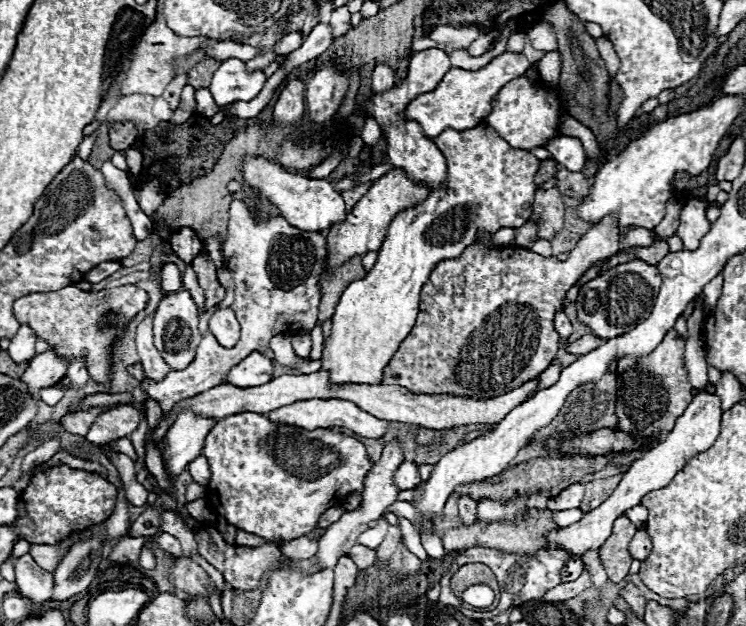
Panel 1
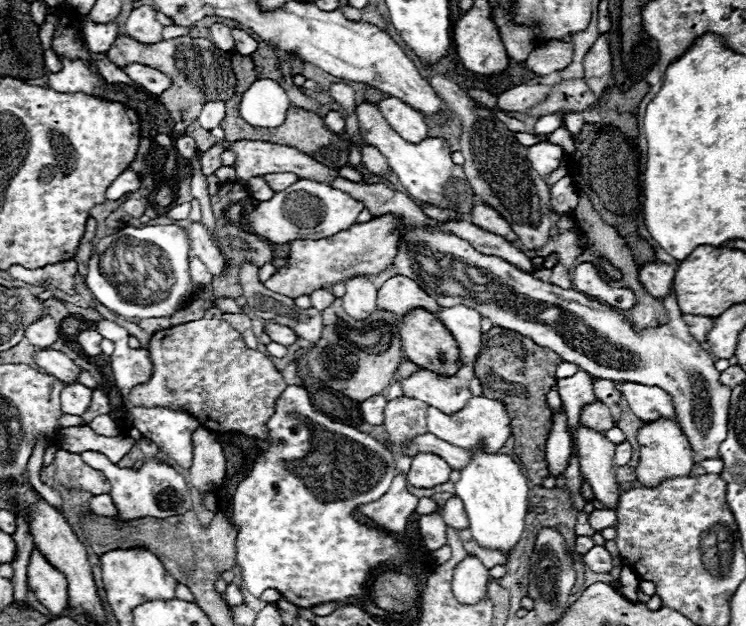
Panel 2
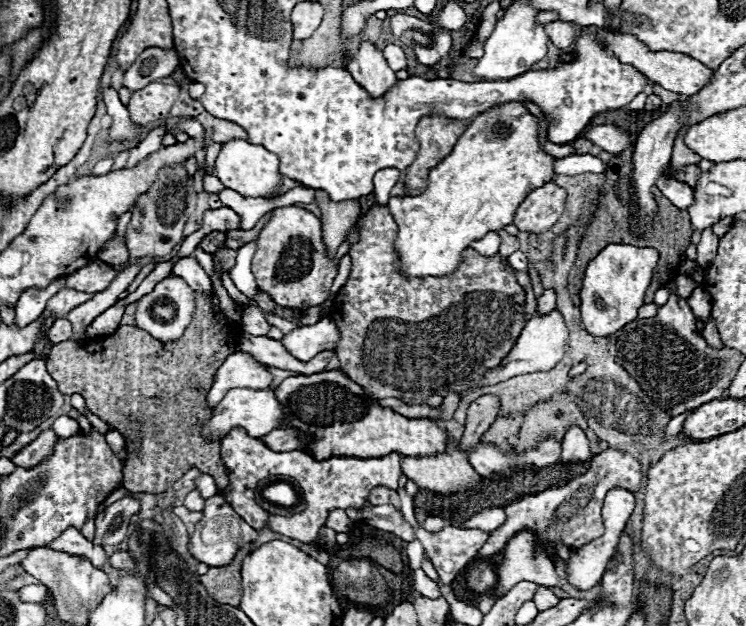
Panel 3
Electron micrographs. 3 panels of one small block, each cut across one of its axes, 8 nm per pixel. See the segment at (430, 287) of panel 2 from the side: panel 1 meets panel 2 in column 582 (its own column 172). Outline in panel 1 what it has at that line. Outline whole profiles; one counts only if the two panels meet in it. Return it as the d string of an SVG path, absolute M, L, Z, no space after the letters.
M186 290L164 296L154 314L154 346L160 350L166 364L172 370L184 370L194 360L200 340L202 334L198 330L198 306L194 304L192 296Z

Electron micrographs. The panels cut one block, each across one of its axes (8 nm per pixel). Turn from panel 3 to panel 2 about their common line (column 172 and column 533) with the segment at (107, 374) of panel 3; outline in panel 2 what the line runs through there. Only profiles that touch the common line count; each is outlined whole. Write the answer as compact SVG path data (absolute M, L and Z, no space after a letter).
M490 328L482 334L482 350L480 358L474 362L476 378L482 384L482 394L492 400L500 400L508 406L512 416L512 436L514 436L514 454L520 458L522 466L526 468L526 476L534 484L542 484L542 478L548 476L544 448L546 438L552 428L552 412L548 408L546 394L550 386L556 382L556 368L562 360L548 348L534 344L530 338L504 330L504 328Z

